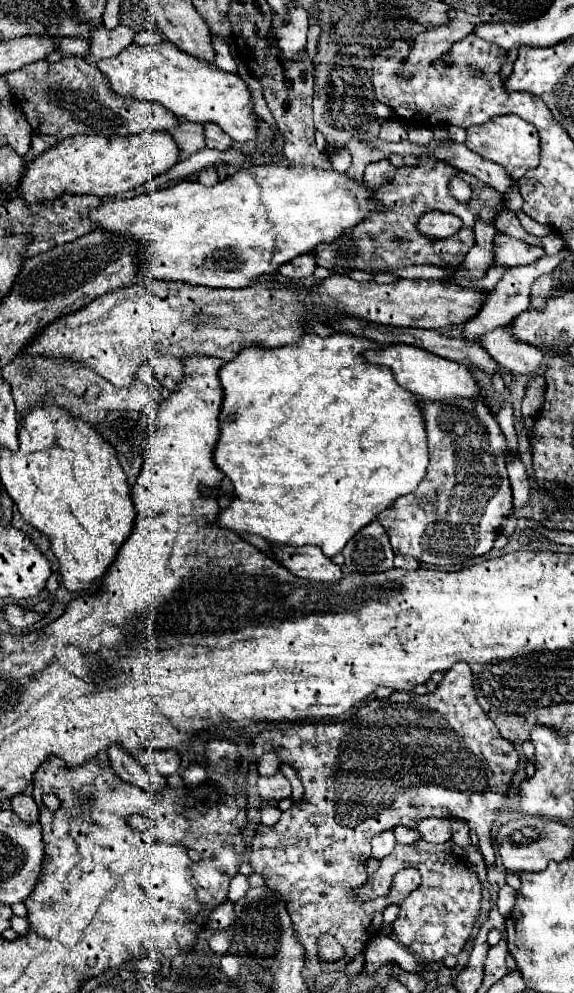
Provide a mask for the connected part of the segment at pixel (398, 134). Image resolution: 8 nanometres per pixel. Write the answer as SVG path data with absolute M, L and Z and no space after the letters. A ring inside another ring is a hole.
M386 123L380 127L380 139L386 142L399 142L406 139L406 131L396 123Z

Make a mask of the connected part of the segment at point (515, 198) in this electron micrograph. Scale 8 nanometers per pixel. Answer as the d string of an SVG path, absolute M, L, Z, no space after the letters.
M513 187L508 195L505 195L506 207L511 211L517 212L522 209L523 199L520 195L519 189Z

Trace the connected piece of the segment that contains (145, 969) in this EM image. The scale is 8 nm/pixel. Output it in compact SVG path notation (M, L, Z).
M142 957L136 962L135 969L139 973L153 973L156 969L160 969L160 961Z

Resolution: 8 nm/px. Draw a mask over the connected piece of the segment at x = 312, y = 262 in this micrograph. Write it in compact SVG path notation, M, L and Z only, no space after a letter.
M306 253L306 255L302 255L298 259L292 259L290 263L282 265L278 269L278 273L284 275L286 279L290 279L290 281L298 281L298 279L310 277L314 273L314 269L316 269L316 259L314 259L314 255Z

